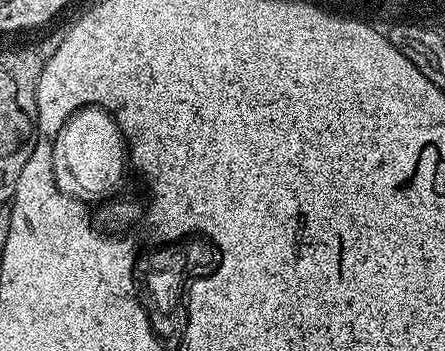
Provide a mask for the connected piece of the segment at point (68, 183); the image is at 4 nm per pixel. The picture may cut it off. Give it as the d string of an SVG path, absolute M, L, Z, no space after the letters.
M85 105L68 118L51 142L53 177L62 193L84 204L108 197L127 165L127 142L125 138L117 138L120 133L117 120L97 105Z

